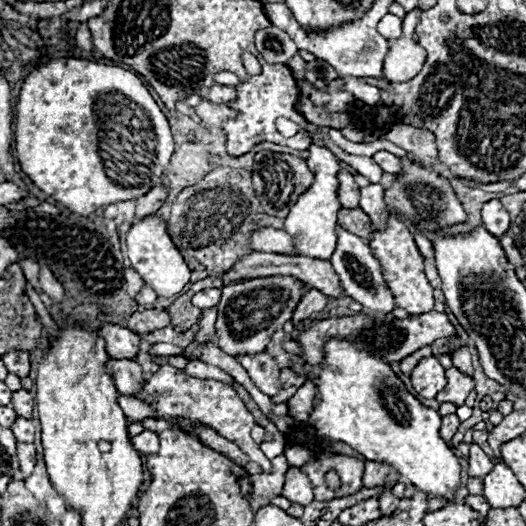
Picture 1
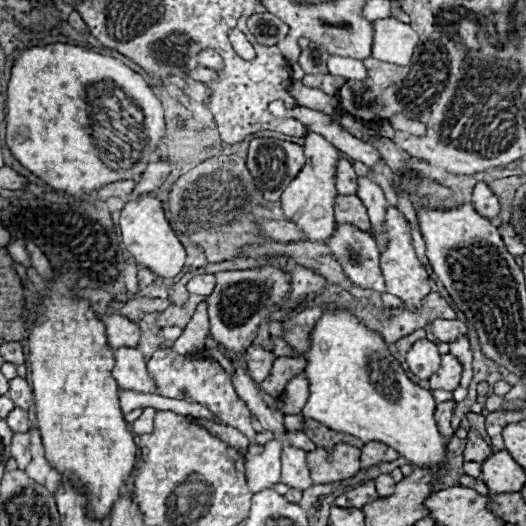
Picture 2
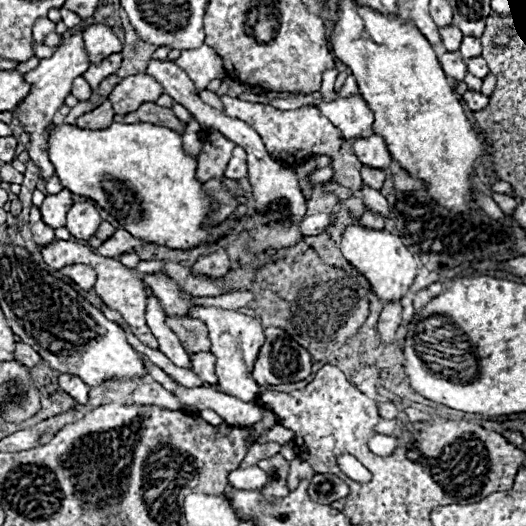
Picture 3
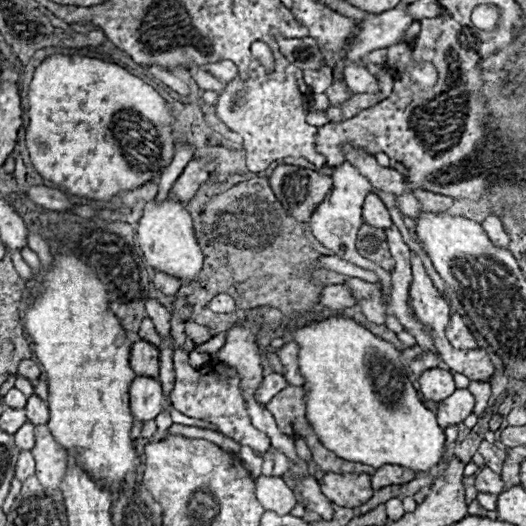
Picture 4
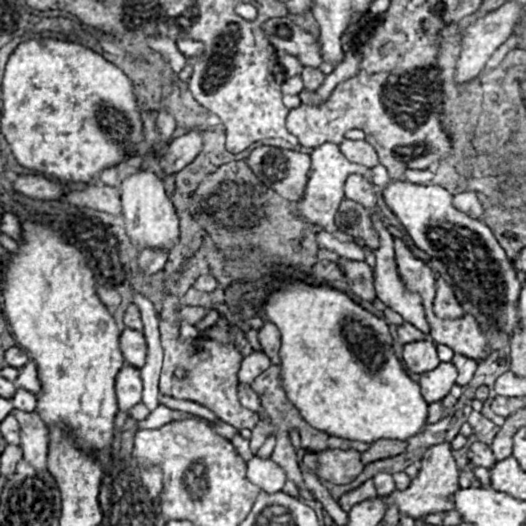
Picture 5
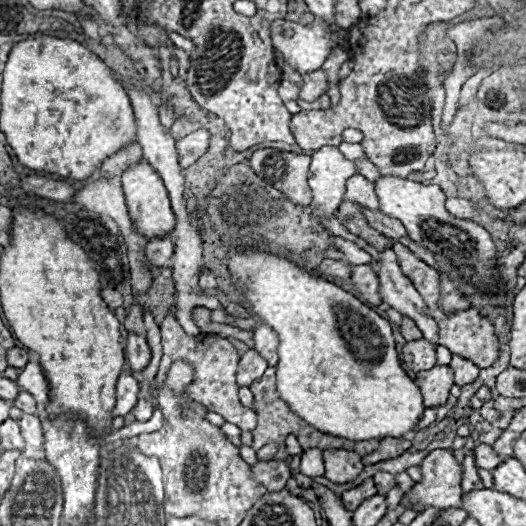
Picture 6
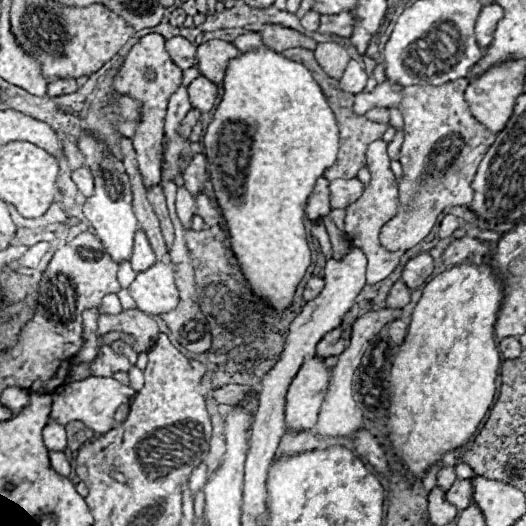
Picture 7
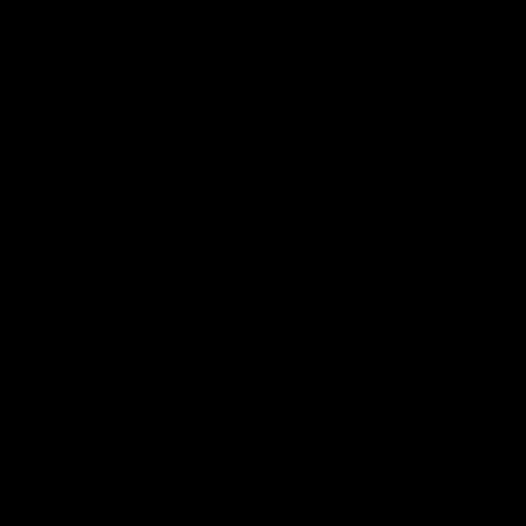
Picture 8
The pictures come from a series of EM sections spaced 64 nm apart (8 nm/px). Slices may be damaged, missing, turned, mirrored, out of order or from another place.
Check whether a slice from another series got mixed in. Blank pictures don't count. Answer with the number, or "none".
none

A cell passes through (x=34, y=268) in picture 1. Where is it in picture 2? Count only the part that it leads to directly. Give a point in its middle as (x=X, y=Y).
(x=17, y=250)

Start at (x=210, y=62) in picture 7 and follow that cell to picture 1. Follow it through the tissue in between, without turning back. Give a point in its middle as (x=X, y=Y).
(x=459, y=385)

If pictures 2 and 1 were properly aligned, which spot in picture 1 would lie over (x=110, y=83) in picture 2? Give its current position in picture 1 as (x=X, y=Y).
(x=117, y=97)

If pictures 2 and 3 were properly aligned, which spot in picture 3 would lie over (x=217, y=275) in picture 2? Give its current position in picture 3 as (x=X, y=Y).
(x=303, y=238)

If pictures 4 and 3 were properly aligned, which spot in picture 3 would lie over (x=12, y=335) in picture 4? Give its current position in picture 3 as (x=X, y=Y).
(x=500, y=126)

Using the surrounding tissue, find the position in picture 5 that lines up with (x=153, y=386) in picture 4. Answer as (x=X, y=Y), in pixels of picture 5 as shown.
(x=139, y=369)

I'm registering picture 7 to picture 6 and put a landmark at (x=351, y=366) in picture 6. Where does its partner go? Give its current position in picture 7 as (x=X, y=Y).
(x=262, y=128)

